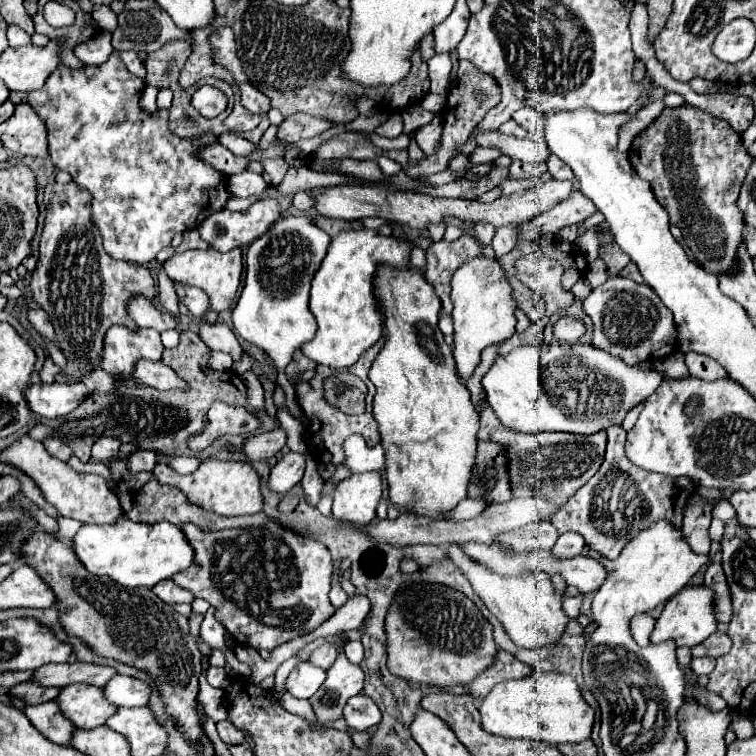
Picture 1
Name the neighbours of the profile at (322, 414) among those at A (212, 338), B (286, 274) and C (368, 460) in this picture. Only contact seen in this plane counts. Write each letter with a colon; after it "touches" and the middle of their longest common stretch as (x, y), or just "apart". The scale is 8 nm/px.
A: apart
B: touches (298, 403)
C: touches (363, 439)

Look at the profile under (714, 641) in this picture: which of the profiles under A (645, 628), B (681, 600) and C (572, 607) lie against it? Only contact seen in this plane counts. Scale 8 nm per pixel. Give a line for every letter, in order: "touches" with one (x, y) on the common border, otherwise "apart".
A: apart
B: touches (704, 639)
C: apart

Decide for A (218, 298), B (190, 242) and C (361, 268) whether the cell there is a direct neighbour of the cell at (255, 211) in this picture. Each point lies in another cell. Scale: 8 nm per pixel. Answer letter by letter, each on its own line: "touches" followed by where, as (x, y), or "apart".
A: touches (226, 251)
B: touches (202, 238)
C: apart

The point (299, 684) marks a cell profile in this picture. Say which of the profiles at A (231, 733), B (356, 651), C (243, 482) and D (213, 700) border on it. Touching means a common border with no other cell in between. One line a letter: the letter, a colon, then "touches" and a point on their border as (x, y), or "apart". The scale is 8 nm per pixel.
A: apart
B: apart
C: apart
D: apart

